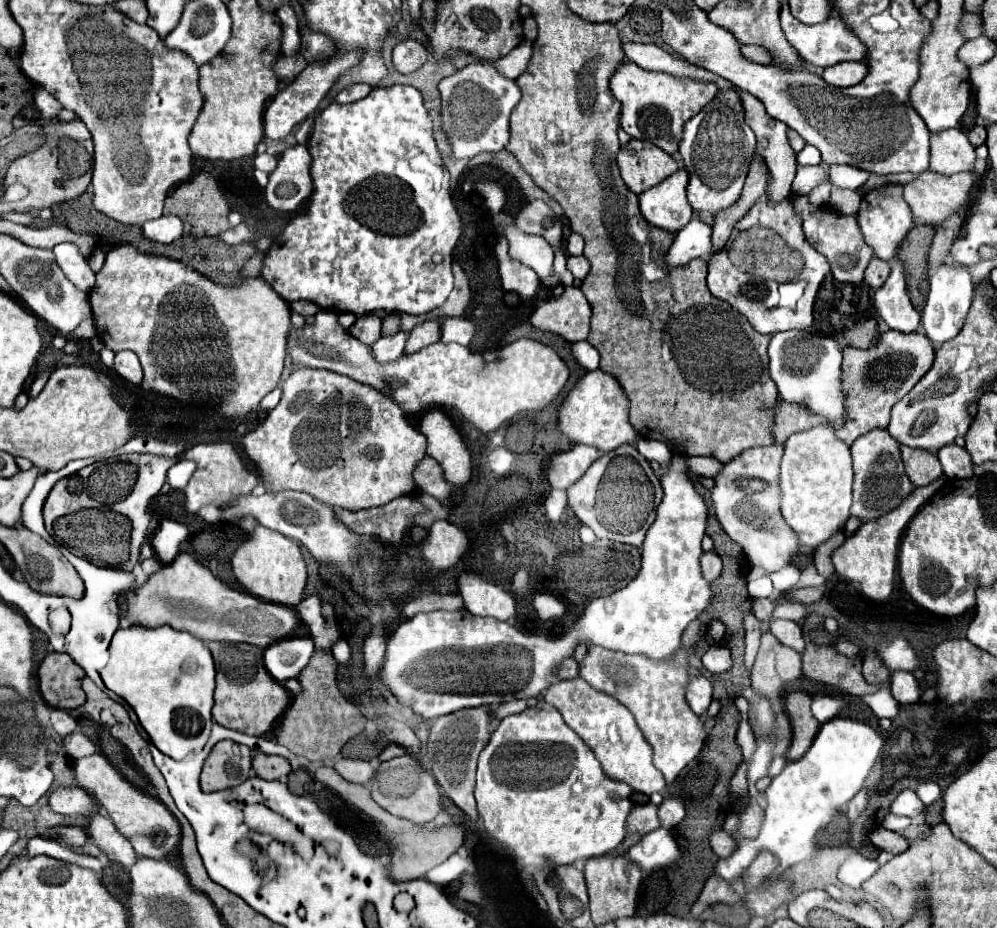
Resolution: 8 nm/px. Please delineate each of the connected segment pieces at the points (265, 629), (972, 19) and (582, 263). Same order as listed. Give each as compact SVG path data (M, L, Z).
M189 553L177 555L171 565L163 565L157 573L153 573L141 587L135 589L135 597L129 597L127 603L131 603L131 625L169 625L173 629L189 631L205 643L227 641L267 647L273 641L291 635L299 621L291 607L267 603L259 597L223 585Z
M963 15L961 29L963 29L965 39L975 39L981 35L981 19L975 15Z
M567 257L567 269L575 279L585 279L589 273L589 261L585 257Z

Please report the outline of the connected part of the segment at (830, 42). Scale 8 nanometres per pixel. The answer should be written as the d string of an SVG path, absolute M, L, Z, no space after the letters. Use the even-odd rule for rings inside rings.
M787 1L781 3L779 17L781 17L781 29L783 29L785 39L789 41L789 45L797 51L797 55L809 67L823 69L823 67L829 67L829 65L835 65L835 63L841 63L841 61L861 61L861 59L865 59L863 43L843 25L843 21L839 17L829 17L821 25L805 25L791 15Z

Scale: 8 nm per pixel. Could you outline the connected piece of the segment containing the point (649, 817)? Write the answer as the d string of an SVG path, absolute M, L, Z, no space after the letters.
M645 803L645 805L635 805L631 809L627 819L627 835L633 835L633 833L647 835L647 831L653 831L657 827L659 827L657 805Z

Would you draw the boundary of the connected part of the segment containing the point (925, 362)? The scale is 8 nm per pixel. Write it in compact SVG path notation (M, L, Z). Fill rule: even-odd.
M891 329L881 333L877 345L871 345L867 349L845 345L841 365L841 391L847 397L847 417L843 427L835 429L837 437L851 445L857 437L873 429L885 429L889 425L891 407L903 395L907 395L907 391L929 371L933 357L935 349L923 333L901 333Z

